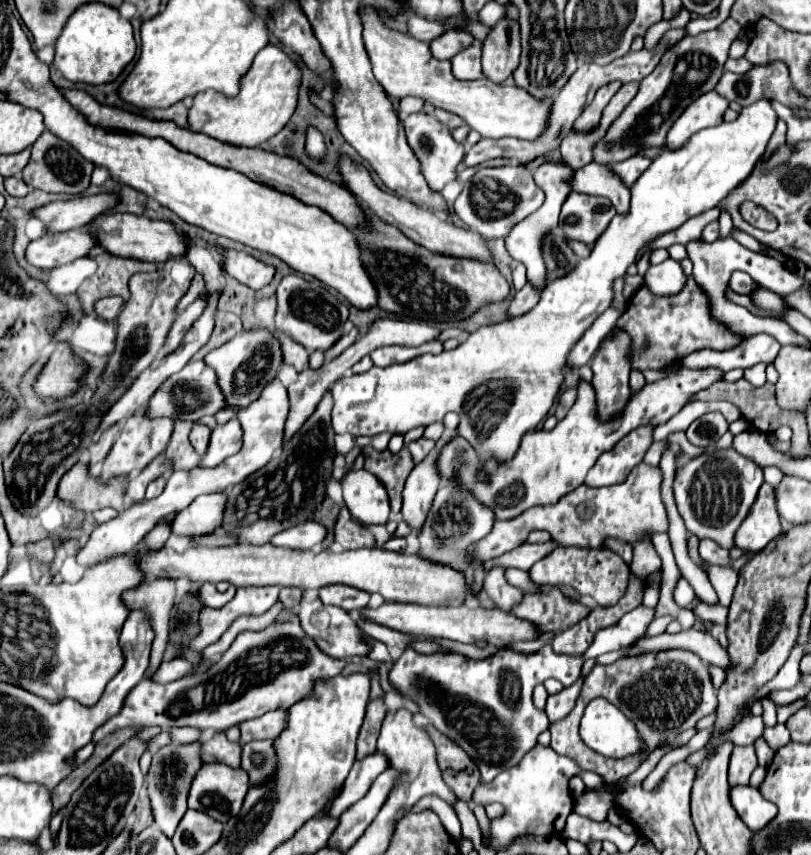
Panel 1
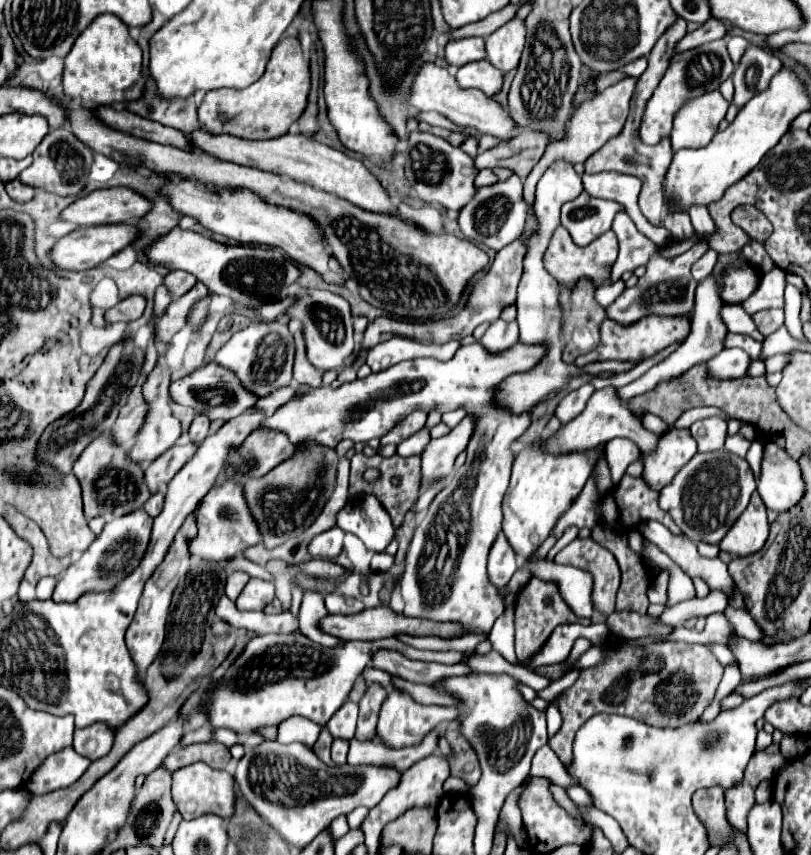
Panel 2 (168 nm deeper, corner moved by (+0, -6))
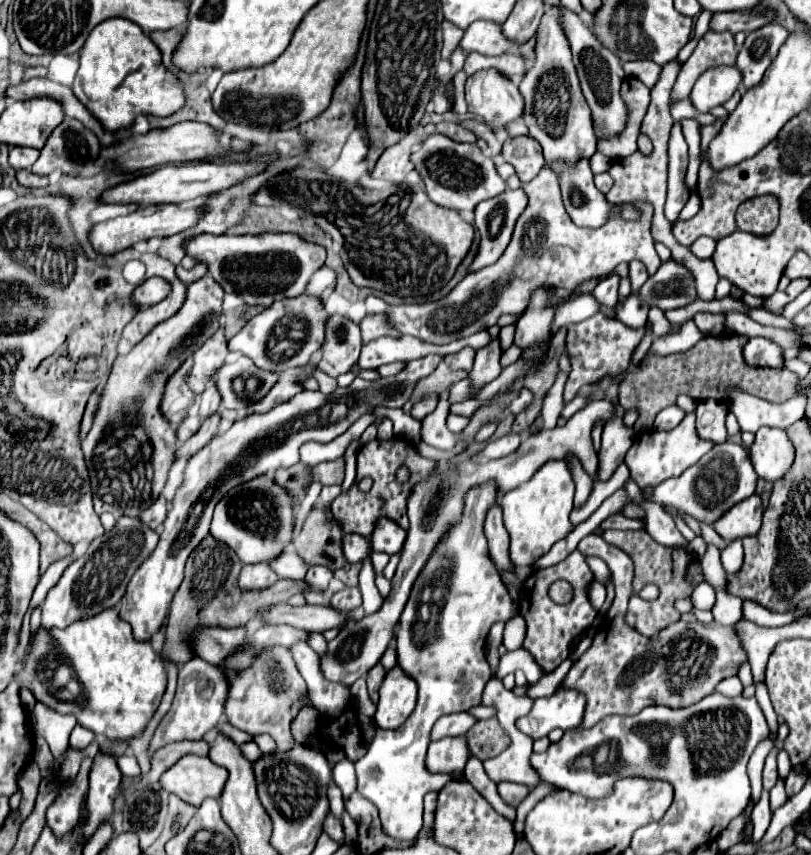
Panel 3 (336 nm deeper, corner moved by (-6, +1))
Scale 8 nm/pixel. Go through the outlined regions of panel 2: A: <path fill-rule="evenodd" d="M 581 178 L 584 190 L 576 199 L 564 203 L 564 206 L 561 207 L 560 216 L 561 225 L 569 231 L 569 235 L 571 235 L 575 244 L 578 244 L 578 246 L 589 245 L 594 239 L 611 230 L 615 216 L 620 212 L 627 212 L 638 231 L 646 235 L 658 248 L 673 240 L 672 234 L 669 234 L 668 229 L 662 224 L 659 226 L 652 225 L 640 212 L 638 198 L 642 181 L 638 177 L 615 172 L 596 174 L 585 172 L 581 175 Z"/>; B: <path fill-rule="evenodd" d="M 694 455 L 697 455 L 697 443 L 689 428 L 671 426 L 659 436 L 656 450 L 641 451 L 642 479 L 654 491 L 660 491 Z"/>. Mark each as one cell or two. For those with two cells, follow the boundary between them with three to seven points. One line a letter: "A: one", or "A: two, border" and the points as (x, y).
A: two, border (584, 190), (599, 198), (615, 200), (624, 207), (625, 211)
B: one

